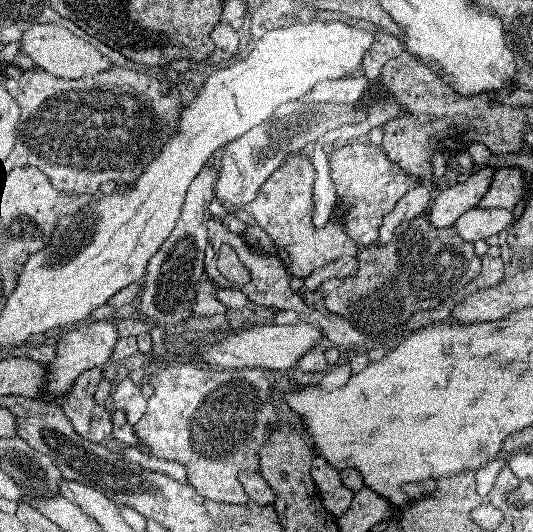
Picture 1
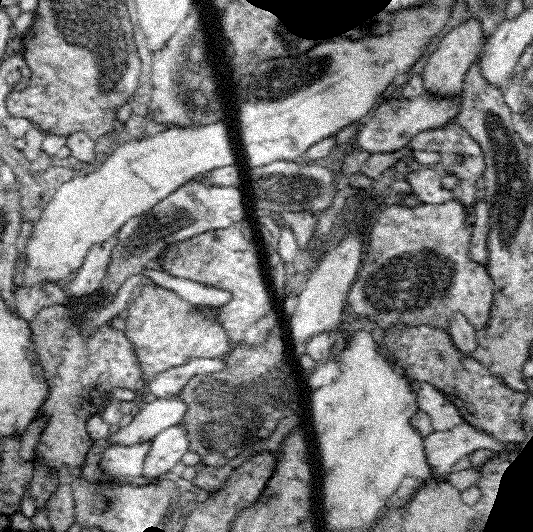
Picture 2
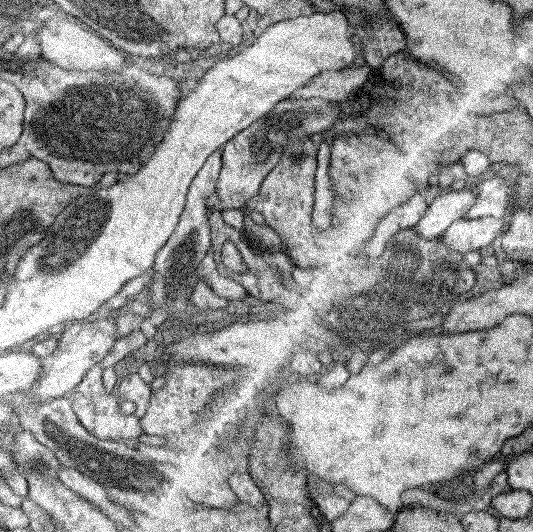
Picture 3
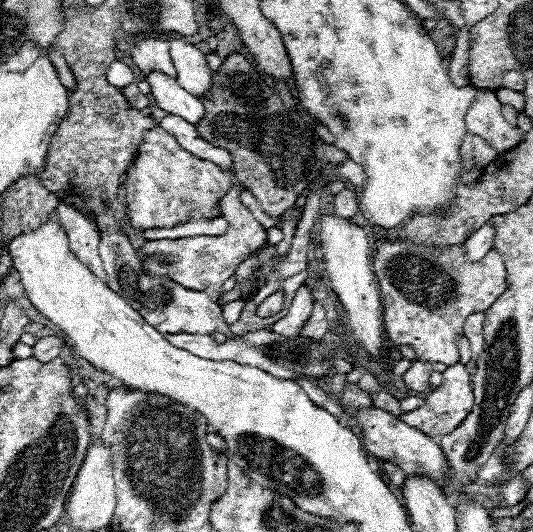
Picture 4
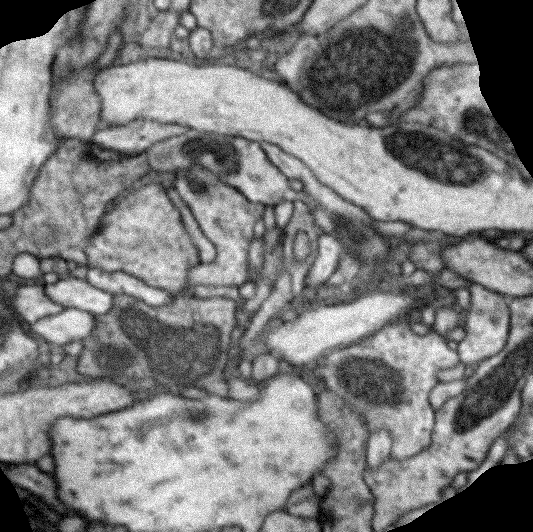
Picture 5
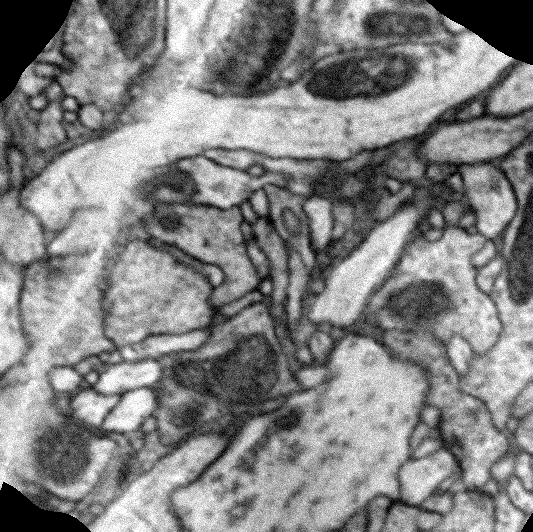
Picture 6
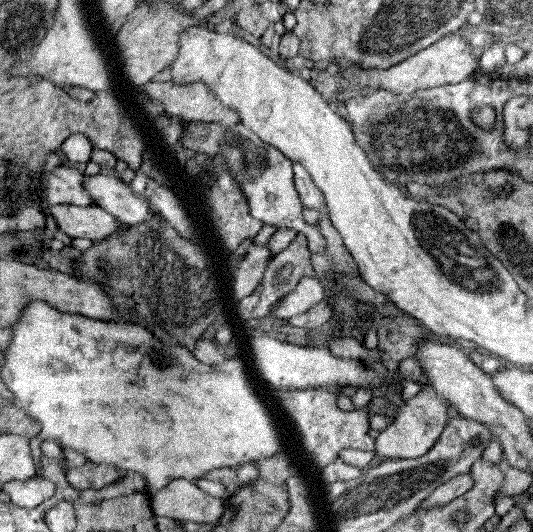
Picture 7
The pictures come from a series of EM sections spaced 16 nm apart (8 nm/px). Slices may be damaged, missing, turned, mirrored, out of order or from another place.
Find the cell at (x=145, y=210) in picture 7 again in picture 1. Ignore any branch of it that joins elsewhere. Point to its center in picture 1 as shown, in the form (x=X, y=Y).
(x=460, y=198)

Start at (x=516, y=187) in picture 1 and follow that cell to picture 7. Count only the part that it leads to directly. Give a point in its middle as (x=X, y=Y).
(x=67, y=186)

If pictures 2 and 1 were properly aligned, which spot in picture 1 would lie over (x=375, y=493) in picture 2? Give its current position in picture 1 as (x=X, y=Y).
(x=430, y=464)

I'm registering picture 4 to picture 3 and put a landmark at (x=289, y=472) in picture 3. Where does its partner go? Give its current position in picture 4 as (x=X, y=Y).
(x=456, y=202)

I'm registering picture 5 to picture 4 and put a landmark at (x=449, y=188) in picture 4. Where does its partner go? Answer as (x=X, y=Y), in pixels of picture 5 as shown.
(x=315, y=460)

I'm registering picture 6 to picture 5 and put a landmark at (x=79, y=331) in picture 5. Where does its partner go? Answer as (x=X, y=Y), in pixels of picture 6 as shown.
(x=143, y=408)

